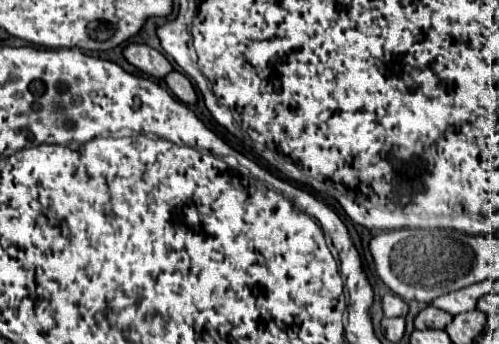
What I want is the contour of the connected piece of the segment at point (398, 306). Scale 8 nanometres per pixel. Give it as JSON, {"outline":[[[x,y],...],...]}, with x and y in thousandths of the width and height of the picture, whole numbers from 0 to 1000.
{"outline":[[[772,855],[768,860],[768,907],[776,924],[788,924],[788,919],[816,919],[820,907],[820,890],[808,866],[800,866],[796,855]]]}

